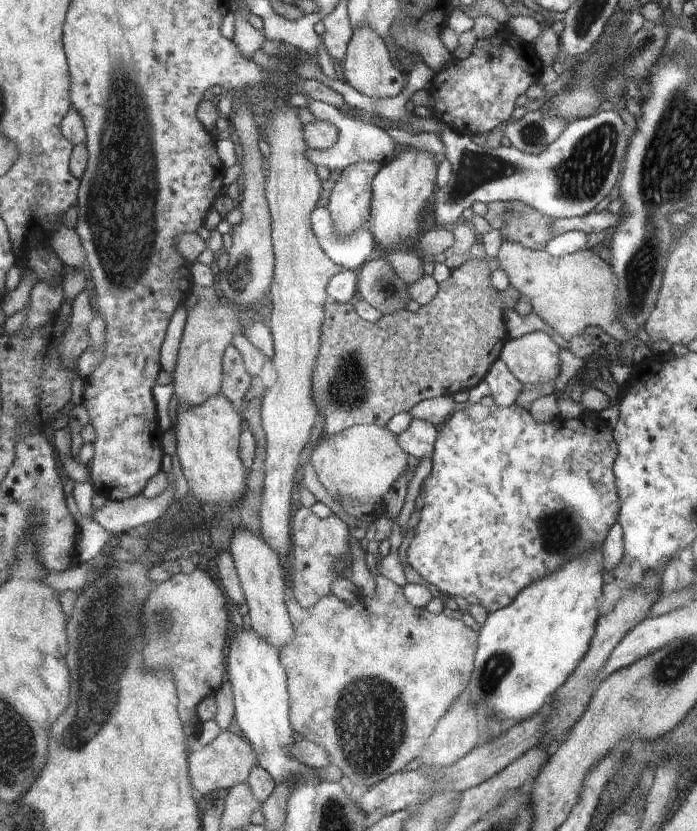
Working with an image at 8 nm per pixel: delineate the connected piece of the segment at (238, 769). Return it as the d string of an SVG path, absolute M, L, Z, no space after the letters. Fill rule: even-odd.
M222 731L214 741L205 747L200 747L200 752L192 754L192 780L196 790L200 790L202 796L207 796L210 792L216 790L231 790L237 784L247 783L249 772L257 766L257 758L254 747L251 745L249 738L236 732Z

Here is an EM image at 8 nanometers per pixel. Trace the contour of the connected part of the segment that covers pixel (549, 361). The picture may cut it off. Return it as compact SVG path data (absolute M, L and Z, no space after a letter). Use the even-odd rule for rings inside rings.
M534 331L513 341L502 350L502 359L522 383L545 383L558 378L560 345L546 333Z

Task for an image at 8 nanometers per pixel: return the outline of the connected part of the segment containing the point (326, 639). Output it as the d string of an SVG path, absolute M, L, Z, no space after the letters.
M384 575L374 580L374 596L365 597L359 591L351 604L334 593L309 607L300 606L294 597L288 597L294 638L278 648L287 671L291 725L304 739L325 747L329 764L339 767L343 776L348 776L356 786L366 788L399 773L408 762L420 756L443 714L455 698L467 690L475 668L479 638L462 620L449 618L444 613L434 616L426 608L410 606L400 585Z

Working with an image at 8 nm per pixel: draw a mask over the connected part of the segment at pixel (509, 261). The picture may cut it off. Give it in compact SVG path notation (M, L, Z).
M503 238L500 246L496 258L499 262L499 268L508 275L510 286L526 296L532 305L533 311L541 316L544 322L550 324L564 340L569 341L572 337L581 335L588 326L598 326L616 340L632 339L634 333L630 335L623 326L620 326L619 321L613 314L616 278L611 273L605 260L598 256L592 248L565 257L555 257L542 250L537 251L523 247L518 241L512 239Z

